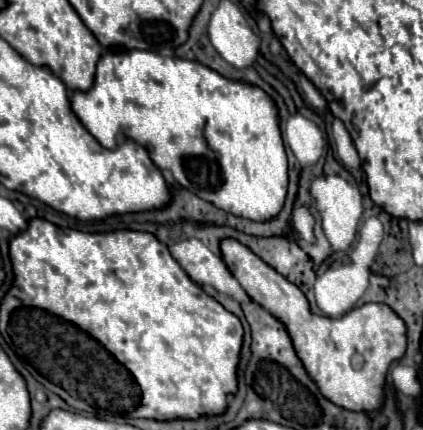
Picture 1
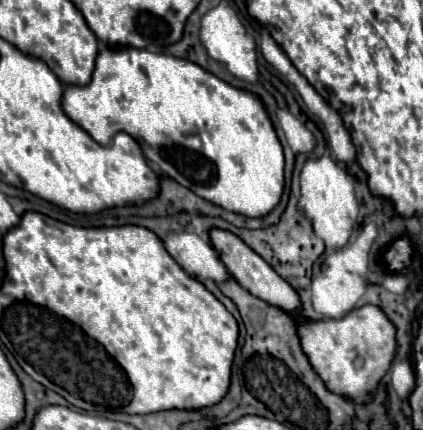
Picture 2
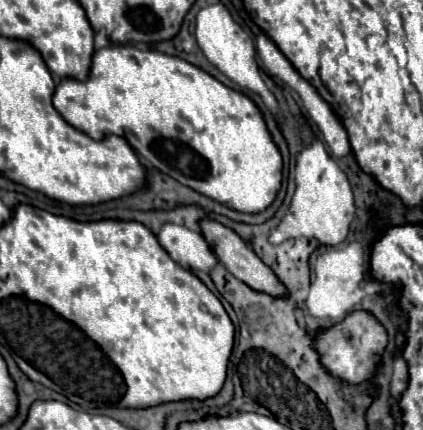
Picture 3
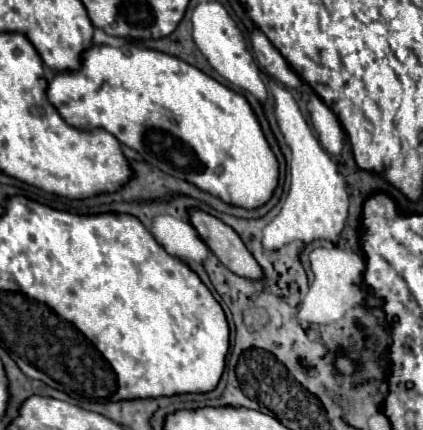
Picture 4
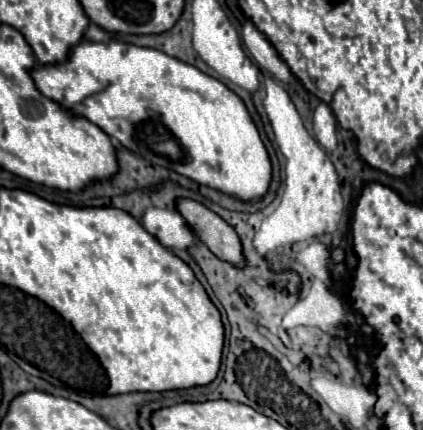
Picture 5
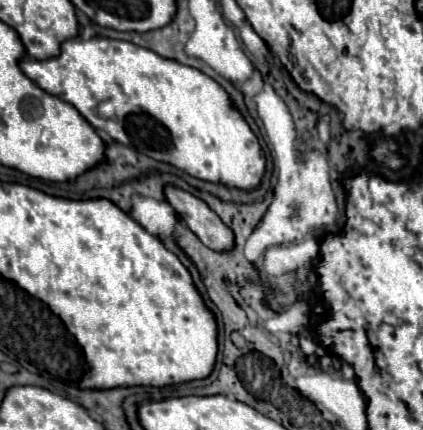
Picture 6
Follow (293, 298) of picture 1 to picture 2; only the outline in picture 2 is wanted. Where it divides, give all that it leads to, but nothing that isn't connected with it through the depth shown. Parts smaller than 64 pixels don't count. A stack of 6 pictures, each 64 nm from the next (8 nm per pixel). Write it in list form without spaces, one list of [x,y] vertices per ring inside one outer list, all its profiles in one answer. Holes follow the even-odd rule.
[[[212,228],[210,230],[210,242],[214,246],[214,250],[218,252],[222,264],[228,268],[228,272],[254,296],[274,304],[274,306],[280,306],[282,310],[290,312],[290,314],[296,314],[300,310],[300,298],[296,294],[296,290],[286,282],[282,280],[256,252],[252,252],[252,248],[248,248],[236,234],[228,232],[228,230],[222,230],[222,228]],[[376,306],[356,308],[340,320],[300,322],[298,334],[302,340],[302,350],[308,354],[310,364],[326,382],[328,390],[354,402],[370,400],[370,394],[390,368],[396,350],[396,328]]]

